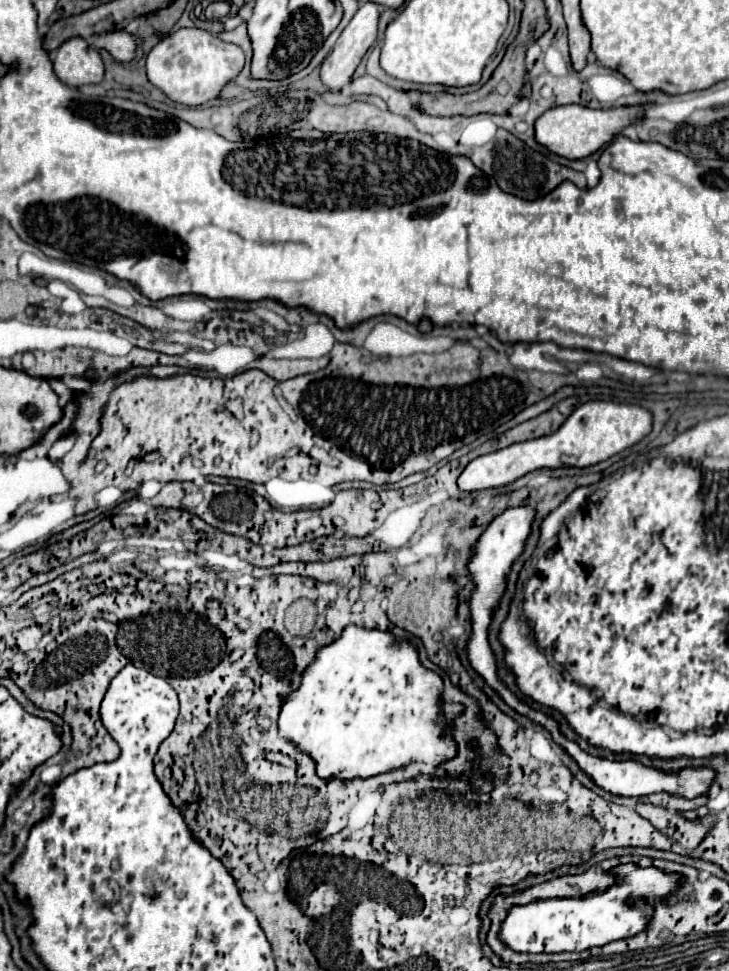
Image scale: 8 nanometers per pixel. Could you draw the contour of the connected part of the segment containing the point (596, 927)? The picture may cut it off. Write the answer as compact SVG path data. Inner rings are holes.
M634 862L614 866L608 874L612 874L616 882L606 890L594 890L578 898L546 898L512 906L502 920L498 938L514 952L534 954L584 952L592 946L632 938L650 924L654 904L666 904L684 882L684 876L678 872L664 872L654 866L642 868Z

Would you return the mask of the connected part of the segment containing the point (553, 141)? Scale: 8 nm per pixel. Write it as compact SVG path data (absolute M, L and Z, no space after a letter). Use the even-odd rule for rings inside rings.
M568 104L568 106L556 106L546 110L534 124L534 138L538 144L546 146L552 154L568 158L568 160L578 160L594 154L600 150L604 144L608 144L616 134L622 132L624 126L628 126L636 116L642 114L640 106L632 108L610 108L610 110L592 110L586 106L578 104Z

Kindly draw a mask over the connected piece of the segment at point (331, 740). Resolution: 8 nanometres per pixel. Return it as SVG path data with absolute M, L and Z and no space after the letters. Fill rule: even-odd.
M346 626L342 636L336 642L332 642L330 646L326 646L326 648L322 648L318 652L318 656L312 662L312 666L308 666L308 670L304 672L302 684L296 690L296 694L290 694L288 700L284 702L284 706L280 710L280 718L278 718L278 730L280 730L282 738L288 738L288 740L296 742L304 752L312 754L312 758L316 760L316 770L318 770L320 778L366 778L366 776L388 772L392 768L400 768L404 764L418 762L418 760L428 762L432 766L438 766L442 760L452 758L456 754L456 744L450 738L442 736L442 726L462 712L460 704L450 704L450 702L442 702L440 704L438 702L440 700L440 694L438 694L440 684L442 684L442 680L434 672L426 670L418 662L418 652L416 652L416 648L412 644L396 644L396 640L394 640L394 636L390 632L364 630L364 628L356 628L356 626Z

